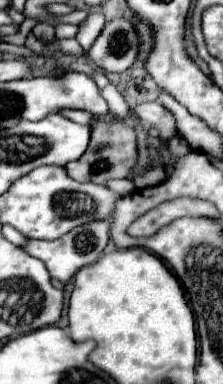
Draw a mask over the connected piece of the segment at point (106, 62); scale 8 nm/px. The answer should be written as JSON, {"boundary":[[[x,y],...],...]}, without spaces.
{"boundary":[[[125,16],[105,24],[93,46],[89,48],[89,60],[103,72],[125,72],[129,70],[139,54],[139,34]]]}

